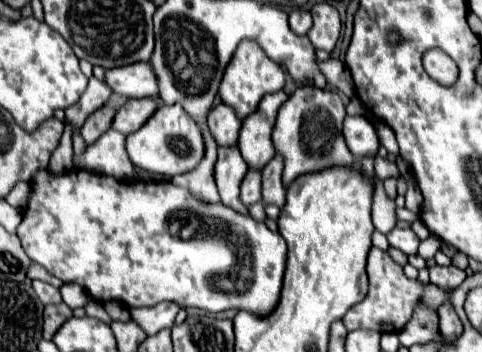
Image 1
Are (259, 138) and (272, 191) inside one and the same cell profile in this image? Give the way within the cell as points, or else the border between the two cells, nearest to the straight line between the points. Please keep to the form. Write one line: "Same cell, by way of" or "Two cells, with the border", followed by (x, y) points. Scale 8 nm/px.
Two cells, with the border (261, 171), (276, 155)

